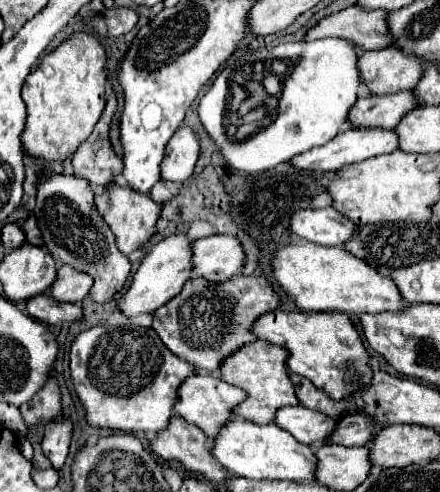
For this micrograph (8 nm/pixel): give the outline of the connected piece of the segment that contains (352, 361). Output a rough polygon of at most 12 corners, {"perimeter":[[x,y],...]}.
{"perimeter":[[274,310],[252,332],[332,400],[372,380],[346,314]]}

